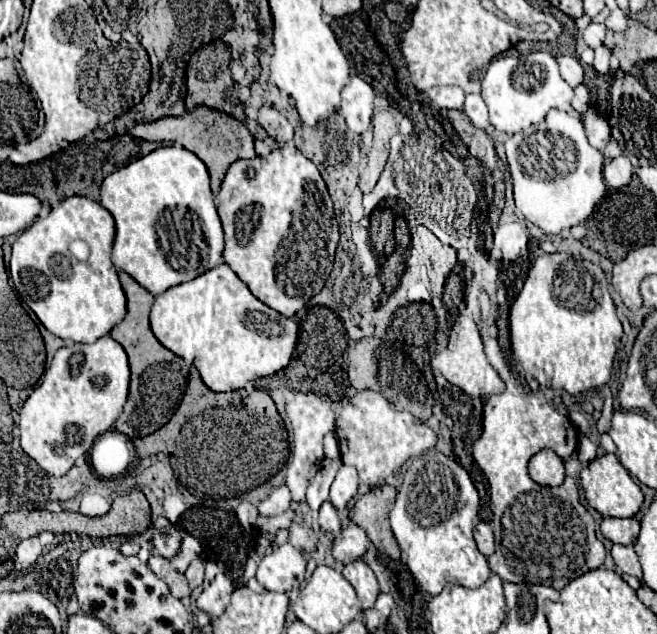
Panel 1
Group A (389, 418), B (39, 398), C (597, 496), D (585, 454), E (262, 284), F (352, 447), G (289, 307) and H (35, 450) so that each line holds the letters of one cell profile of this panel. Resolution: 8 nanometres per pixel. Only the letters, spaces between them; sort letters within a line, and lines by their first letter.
A F
B H
C
D
E G

